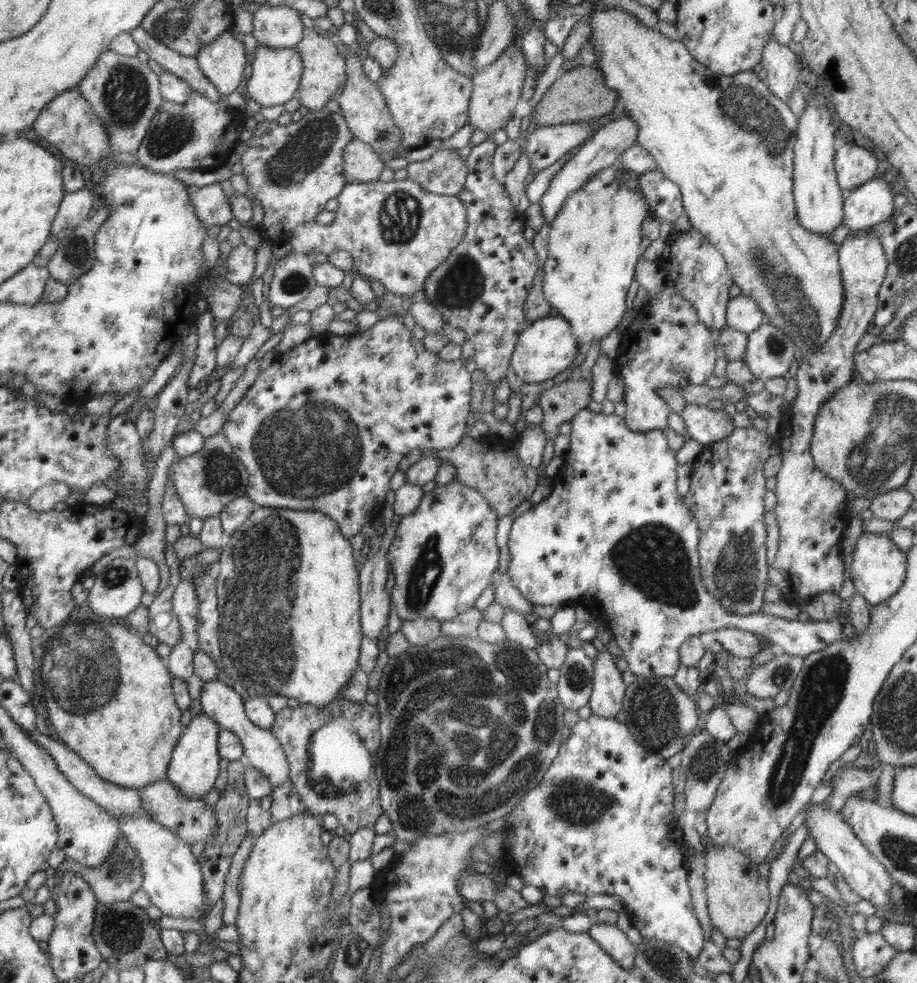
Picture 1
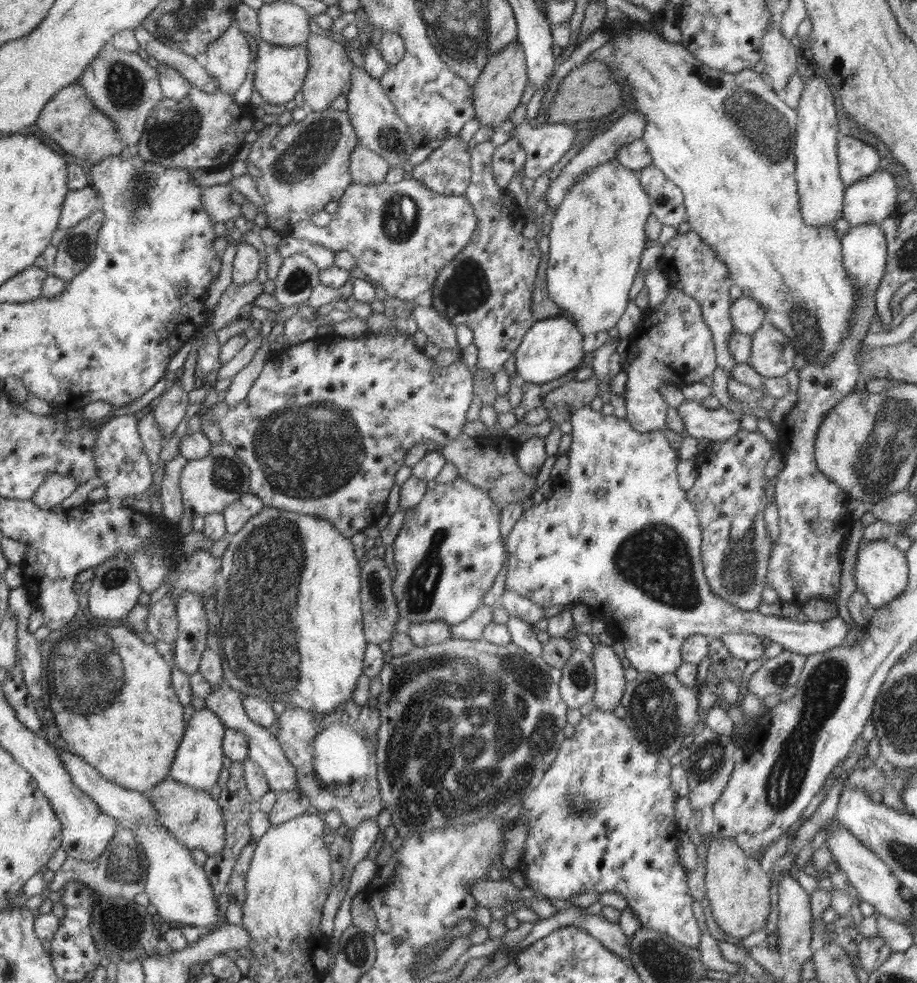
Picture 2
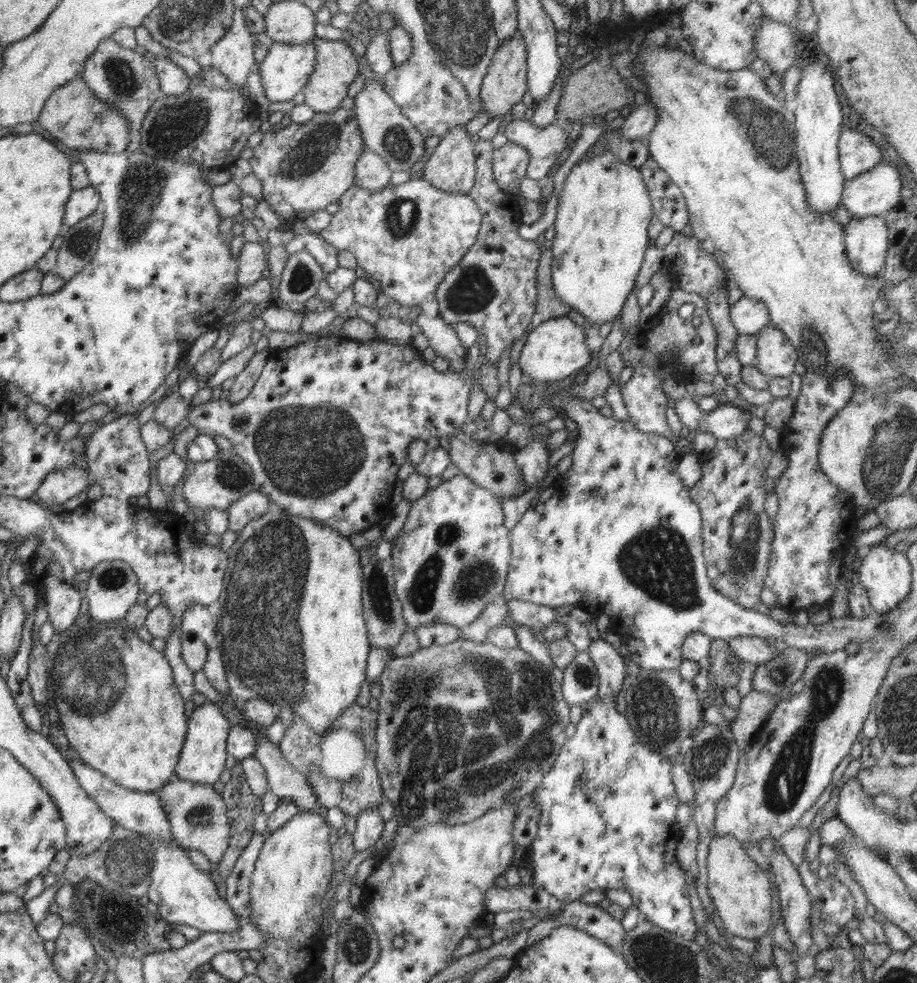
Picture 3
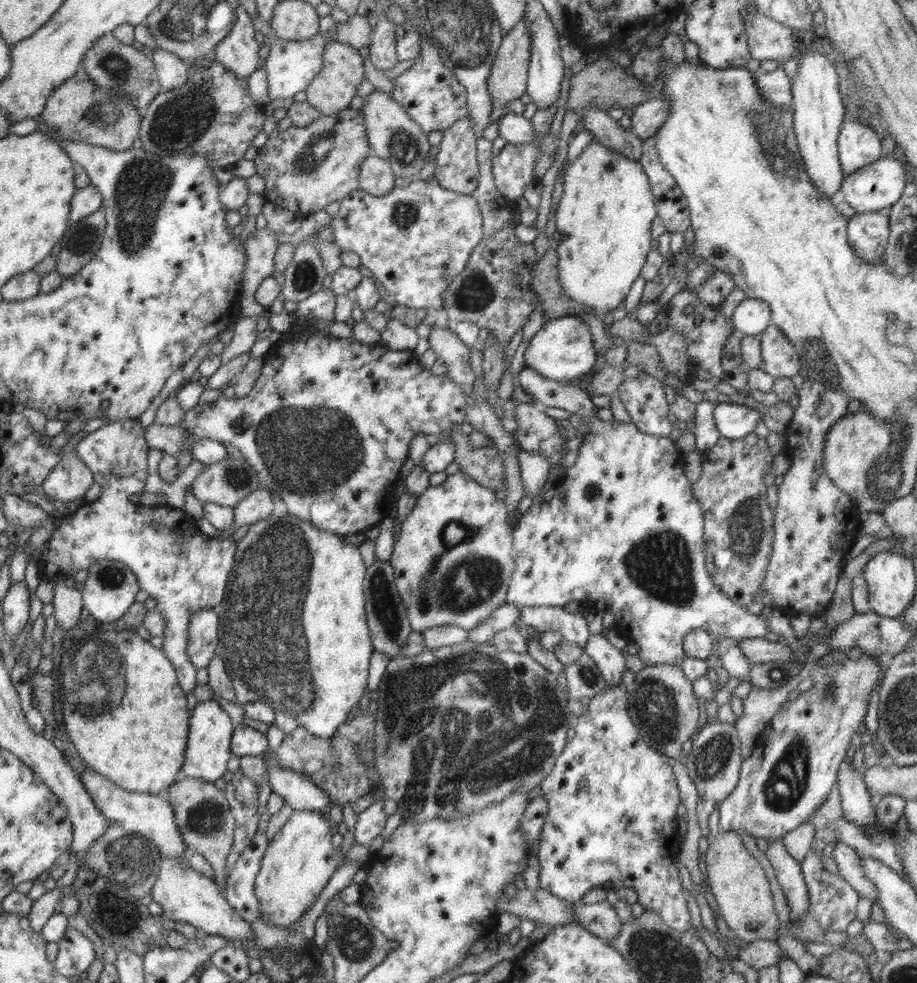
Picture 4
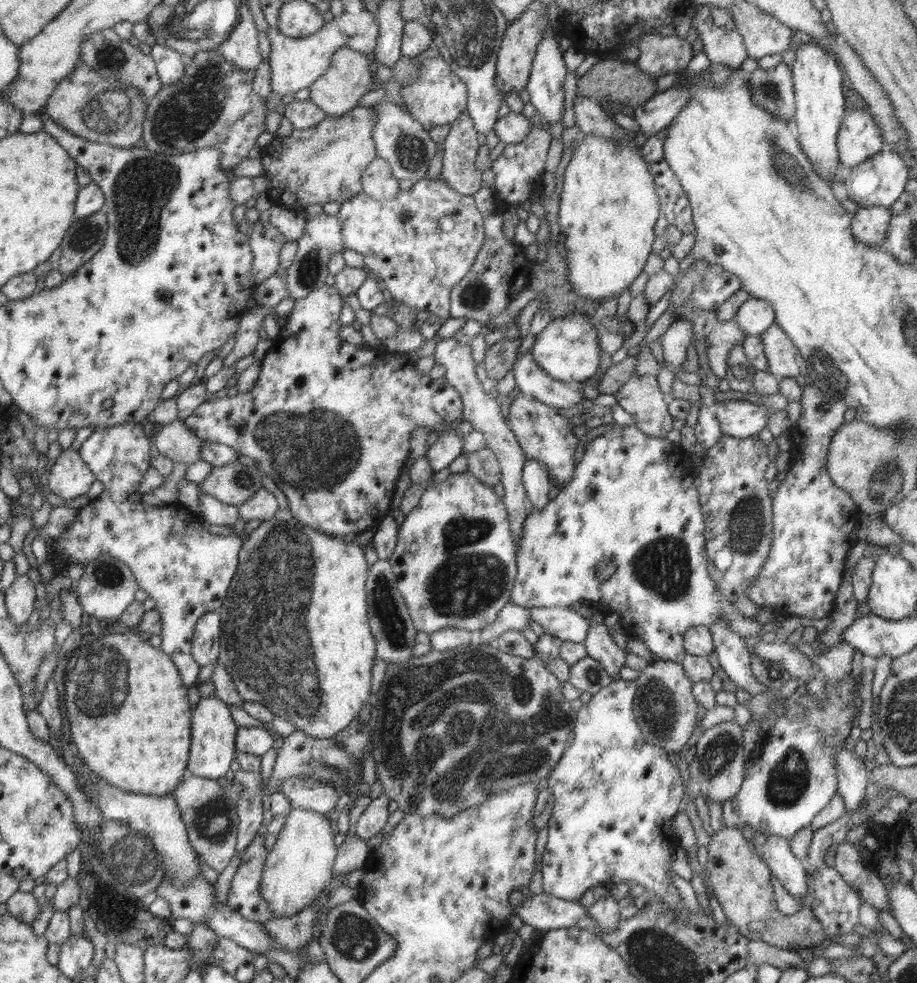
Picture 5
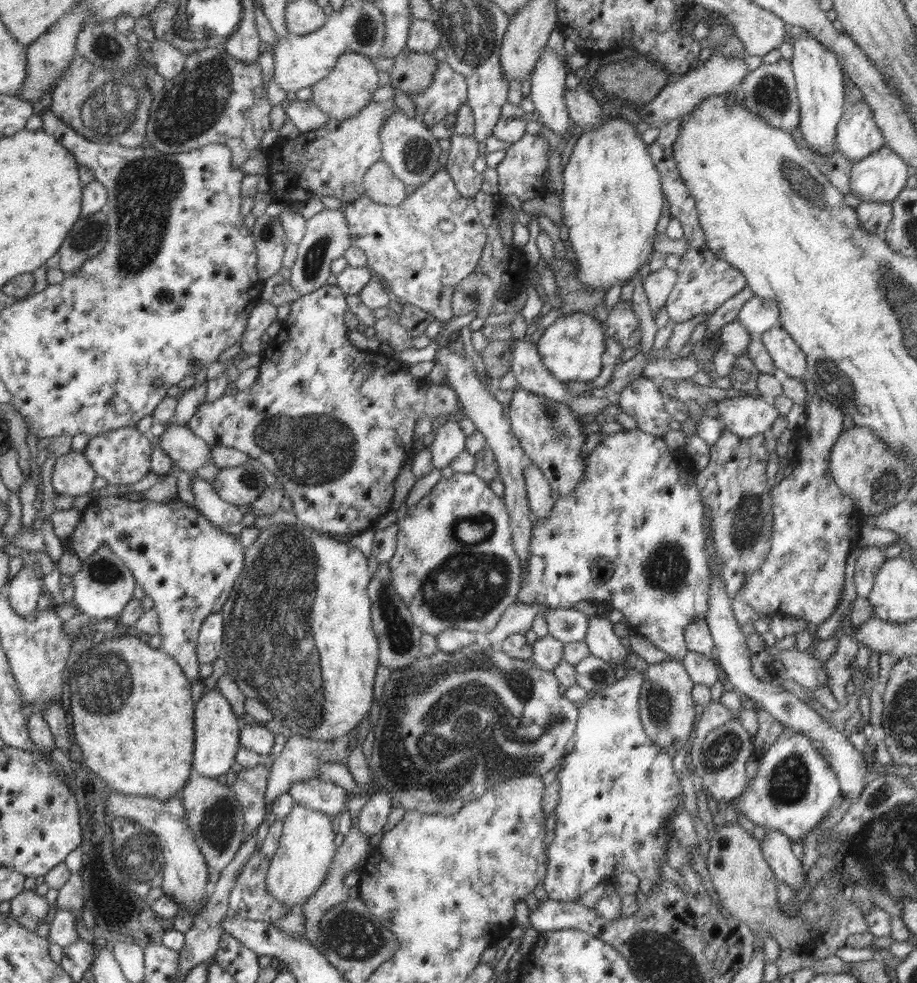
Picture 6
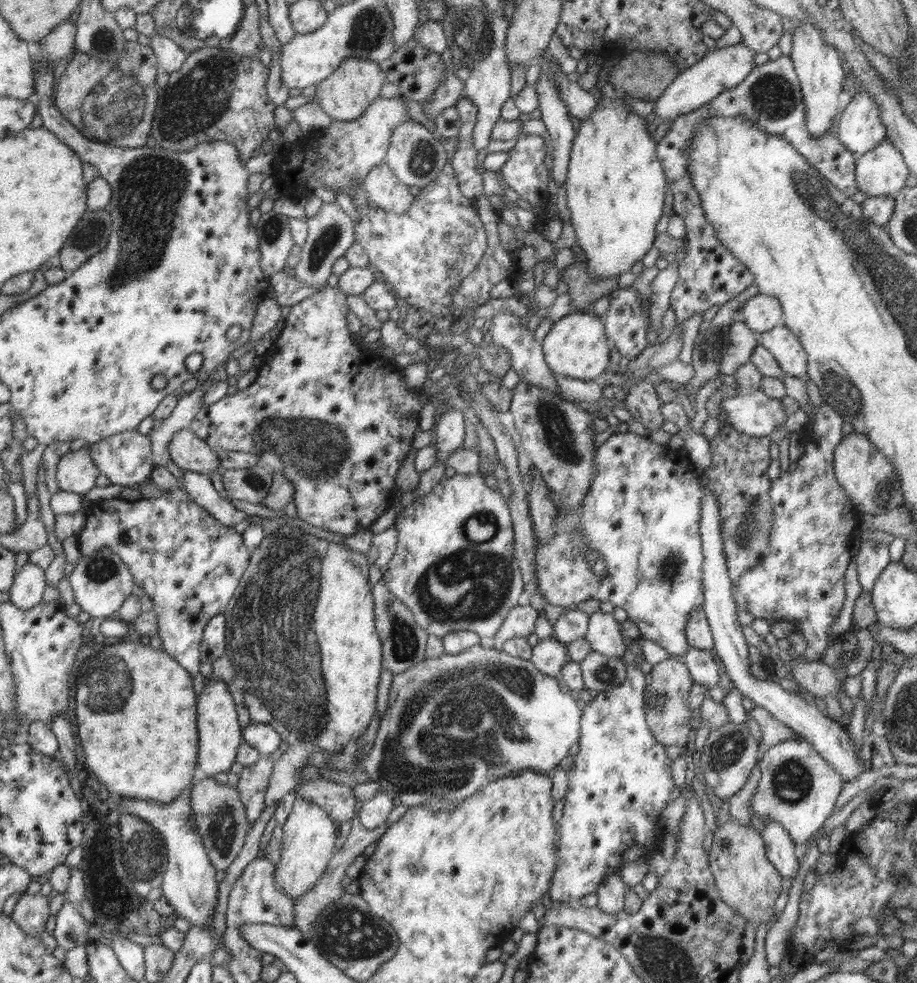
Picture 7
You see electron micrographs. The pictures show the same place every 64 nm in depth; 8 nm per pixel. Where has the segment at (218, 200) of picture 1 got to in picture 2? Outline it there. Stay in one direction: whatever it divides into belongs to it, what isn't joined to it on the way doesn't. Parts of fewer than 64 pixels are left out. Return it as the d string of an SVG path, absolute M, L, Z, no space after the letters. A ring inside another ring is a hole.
M230 182L202 189L202 205L216 223L226 223L242 216L242 206L232 200L232 190Z

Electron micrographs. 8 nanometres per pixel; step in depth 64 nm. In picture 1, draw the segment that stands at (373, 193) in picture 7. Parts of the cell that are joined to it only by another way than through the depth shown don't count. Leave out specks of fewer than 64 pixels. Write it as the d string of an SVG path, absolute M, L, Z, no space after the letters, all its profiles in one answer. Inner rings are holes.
M354 138L343 153L342 173L348 183L380 181L380 174L386 166L380 156L364 142Z

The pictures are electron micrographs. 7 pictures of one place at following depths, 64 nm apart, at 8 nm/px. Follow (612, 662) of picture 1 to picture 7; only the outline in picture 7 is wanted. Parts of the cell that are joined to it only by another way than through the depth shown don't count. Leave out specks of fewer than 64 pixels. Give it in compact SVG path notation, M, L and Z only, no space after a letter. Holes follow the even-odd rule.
M596 611L589 617L585 638L592 650L609 657L622 657L626 651L620 625L614 614Z

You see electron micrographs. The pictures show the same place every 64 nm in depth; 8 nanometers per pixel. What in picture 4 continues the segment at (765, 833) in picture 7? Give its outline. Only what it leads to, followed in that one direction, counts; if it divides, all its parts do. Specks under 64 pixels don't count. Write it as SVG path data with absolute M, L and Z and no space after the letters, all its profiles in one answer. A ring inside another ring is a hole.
M782 838L768 840L768 849L765 852L766 858L774 868L776 878L787 899L787 906L790 906L790 921L792 923L800 922L800 917L808 912L808 891L807 884L802 875L800 863L792 858L792 855L786 851Z

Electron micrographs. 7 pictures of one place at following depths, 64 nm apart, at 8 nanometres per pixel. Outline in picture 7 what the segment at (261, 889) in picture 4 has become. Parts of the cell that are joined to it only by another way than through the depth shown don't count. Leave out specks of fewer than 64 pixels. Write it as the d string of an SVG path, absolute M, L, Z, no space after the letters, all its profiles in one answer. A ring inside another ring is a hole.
M296 794L291 806L292 810L282 826L282 852L278 864L274 866L274 881L278 889L282 889L282 892L294 900L308 892L314 883L318 883L328 861L337 850L335 842L340 836L338 825L330 818L329 812L316 803L310 803L310 799Z

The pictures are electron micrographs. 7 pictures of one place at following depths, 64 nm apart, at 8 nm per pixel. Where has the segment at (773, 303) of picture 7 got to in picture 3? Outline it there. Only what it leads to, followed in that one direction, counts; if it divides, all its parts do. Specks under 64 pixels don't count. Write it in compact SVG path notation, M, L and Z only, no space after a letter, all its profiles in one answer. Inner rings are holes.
M746 296L730 307L729 314L734 328L744 335L756 335L771 322L766 304Z

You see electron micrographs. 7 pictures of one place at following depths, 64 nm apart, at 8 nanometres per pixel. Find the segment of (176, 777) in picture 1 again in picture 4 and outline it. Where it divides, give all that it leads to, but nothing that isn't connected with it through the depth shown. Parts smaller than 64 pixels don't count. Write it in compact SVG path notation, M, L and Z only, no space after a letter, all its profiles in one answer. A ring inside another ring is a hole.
M213 699L206 702L198 702L192 711L189 720L188 742L184 764L181 771L186 776L203 781L214 782L222 778L228 770L228 760L230 760L230 740L232 738L234 726L228 717L226 710Z

